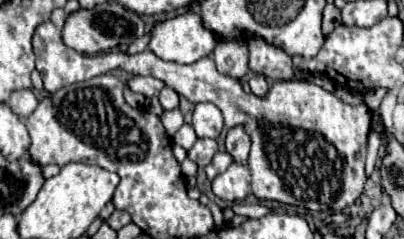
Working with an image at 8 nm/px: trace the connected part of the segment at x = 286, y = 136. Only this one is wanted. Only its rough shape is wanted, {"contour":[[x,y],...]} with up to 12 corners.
{"contour":[[36,27],[48,93],[120,67],[252,137],[258,199],[342,211],[362,195],[364,103],[278,81],[248,95],[212,57],[92,57]]}

